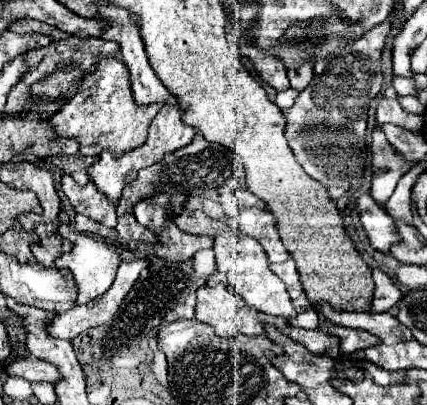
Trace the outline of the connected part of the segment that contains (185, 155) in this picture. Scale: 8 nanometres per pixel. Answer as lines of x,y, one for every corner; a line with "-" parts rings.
197,133
189,145
185,145
173,153
167,153
163,157
163,161
157,161
155,165
141,169
141,173
137,173
139,177
133,179
129,185
125,185
123,195
117,205
119,223
115,229
107,229
101,223
97,223
85,215
75,217
75,229
83,231
83,233
95,233
105,239
113,239
115,243
129,243
133,239
153,243
155,241
153,233
149,229
145,229
143,225
139,225
133,215
133,207
141,199
153,197
155,193
181,193
181,195
195,195
195,197
207,197
213,201
221,201
227,209
233,209
239,199
237,195
239,195
241,173
245,173
245,169
243,169
237,153
233,153
231,149
225,149
223,145
209,143
209,141
205,141
205,137
201,137
201,133

